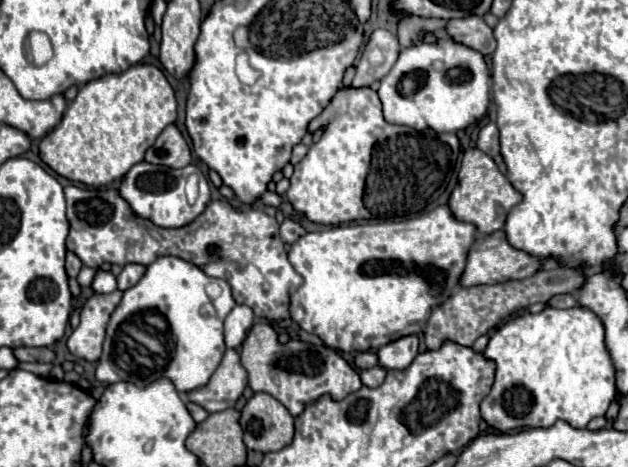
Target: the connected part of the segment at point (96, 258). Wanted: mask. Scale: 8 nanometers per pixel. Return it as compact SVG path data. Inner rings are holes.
M66 186L64 194L66 194L66 218L70 222L70 234L66 238L66 248L70 252L74 252L82 260L84 266L100 268L104 262L118 264L118 266L126 266L130 262L136 262L136 264L148 266L160 256L168 256L168 254L178 256L182 260L196 264L208 276L226 280L232 288L234 300L238 304L250 306L258 318L266 318L268 322L276 322L282 328L292 326L292 318L288 312L290 296L302 284L302 276L298 276L298 272L294 270L294 266L290 266L290 262L286 258L284 242L280 240L280 232L278 232L278 228L280 228L278 222L259 207L236 210L225 199L212 200L208 204L208 208L190 226L184 226L178 230L164 230L164 228L152 226L152 230L150 230L150 224L146 220L138 218L130 210L130 206L122 200L122 196L118 194L116 188L112 188L112 190L98 188L96 190L96 188Z

